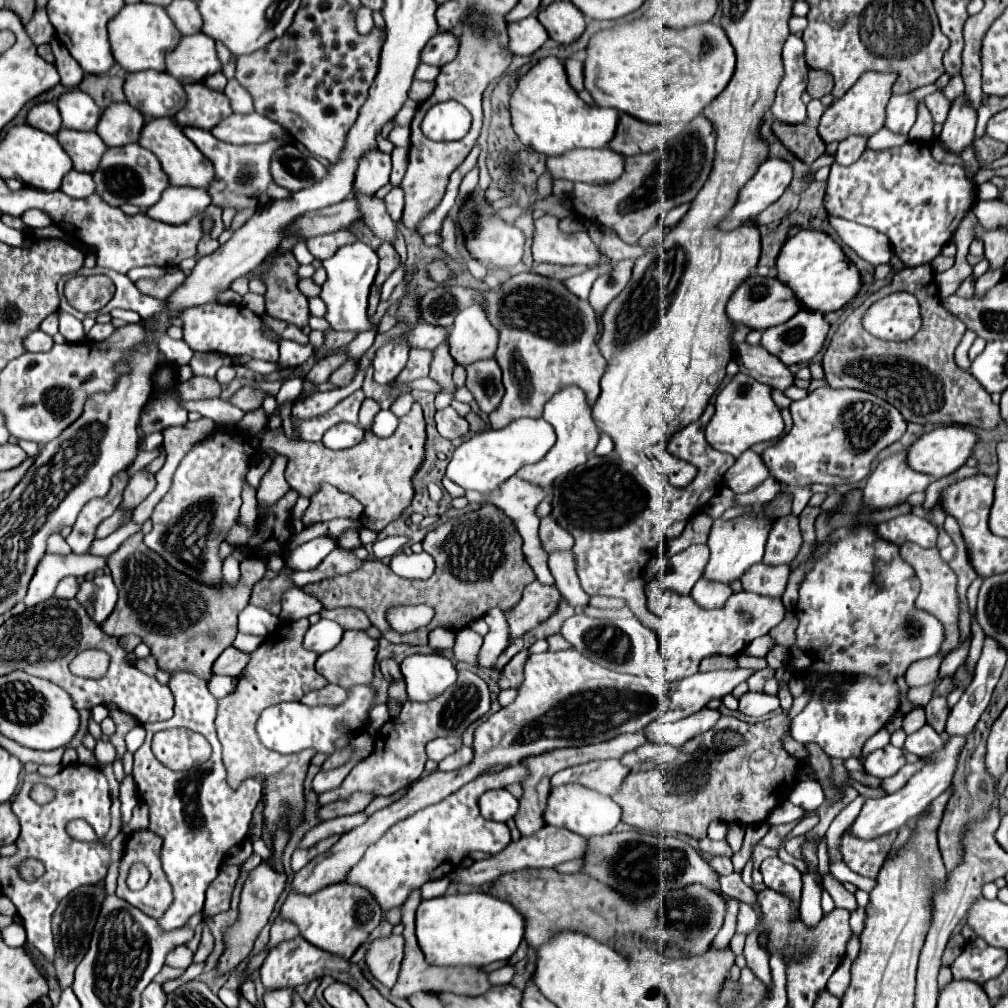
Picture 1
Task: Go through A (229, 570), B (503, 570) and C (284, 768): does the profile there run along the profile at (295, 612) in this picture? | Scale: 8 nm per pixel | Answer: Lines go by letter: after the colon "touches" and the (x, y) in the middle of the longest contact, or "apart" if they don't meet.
A: apart
B: touches (312, 595)
C: touches (293, 620)

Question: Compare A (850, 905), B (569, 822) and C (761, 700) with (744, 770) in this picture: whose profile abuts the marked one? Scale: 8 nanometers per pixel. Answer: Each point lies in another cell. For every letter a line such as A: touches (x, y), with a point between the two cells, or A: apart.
A: apart
B: touches (619, 807)
C: touches (760, 718)

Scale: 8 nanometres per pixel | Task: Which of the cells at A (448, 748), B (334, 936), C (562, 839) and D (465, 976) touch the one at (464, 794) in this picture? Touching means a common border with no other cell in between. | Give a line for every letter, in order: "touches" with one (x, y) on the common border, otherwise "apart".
A: apart
B: touches (368, 893)
C: touches (503, 848)
D: touches (409, 894)

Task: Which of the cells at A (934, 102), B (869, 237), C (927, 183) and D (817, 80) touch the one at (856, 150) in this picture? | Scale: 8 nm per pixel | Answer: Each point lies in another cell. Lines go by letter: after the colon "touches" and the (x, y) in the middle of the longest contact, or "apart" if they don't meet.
A: apart
B: apart
C: touches (852, 162)
D: apart

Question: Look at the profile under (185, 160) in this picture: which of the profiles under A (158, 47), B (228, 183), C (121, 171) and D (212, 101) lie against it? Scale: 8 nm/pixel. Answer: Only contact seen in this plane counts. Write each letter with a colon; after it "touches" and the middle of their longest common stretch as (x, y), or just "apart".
A: apart
B: touches (201, 154)
C: touches (157, 160)
D: touches (177, 123)

